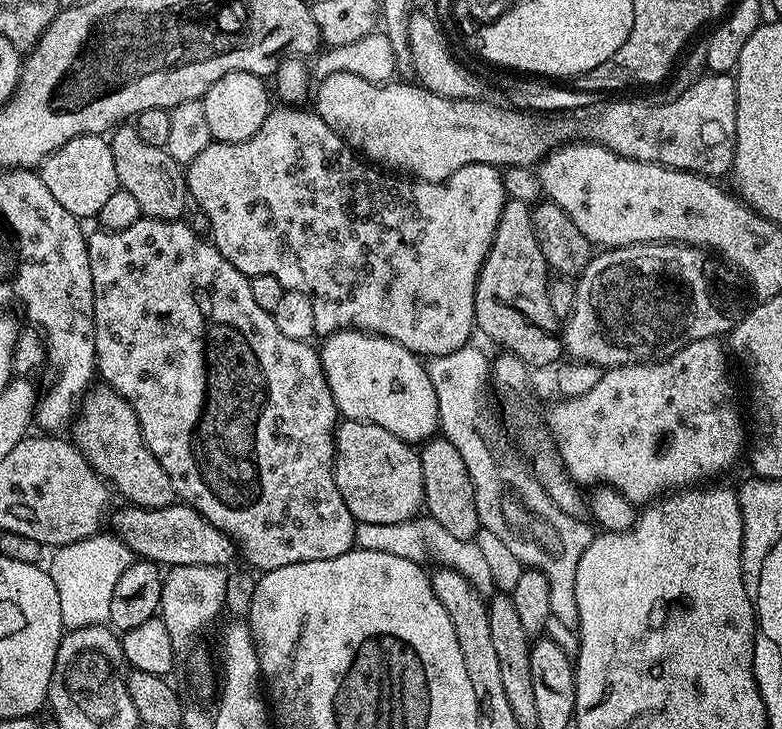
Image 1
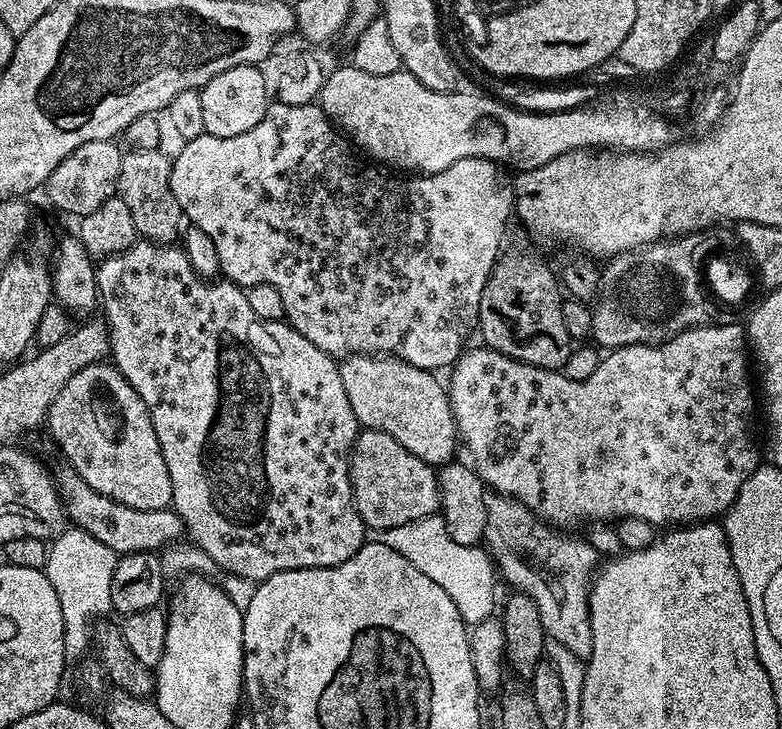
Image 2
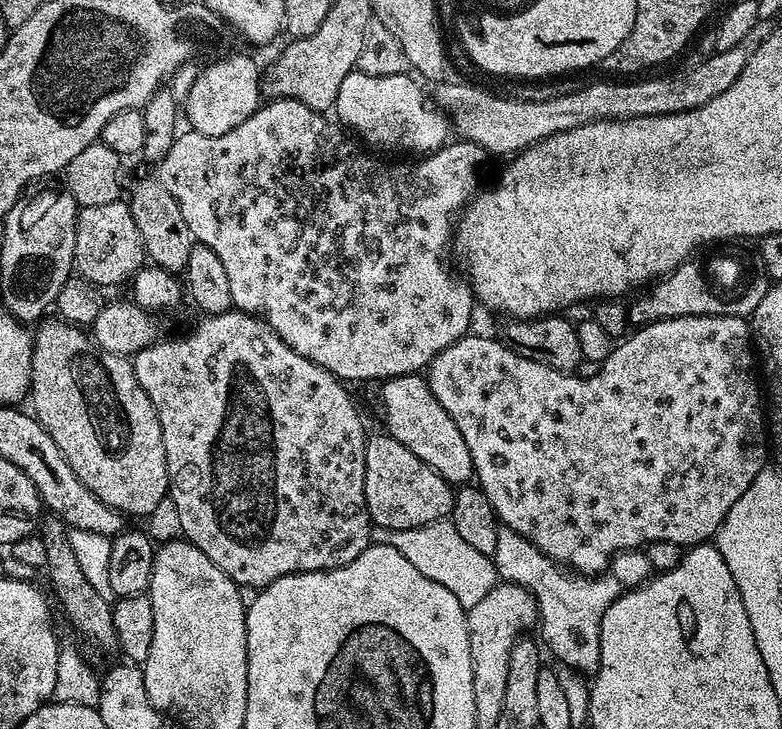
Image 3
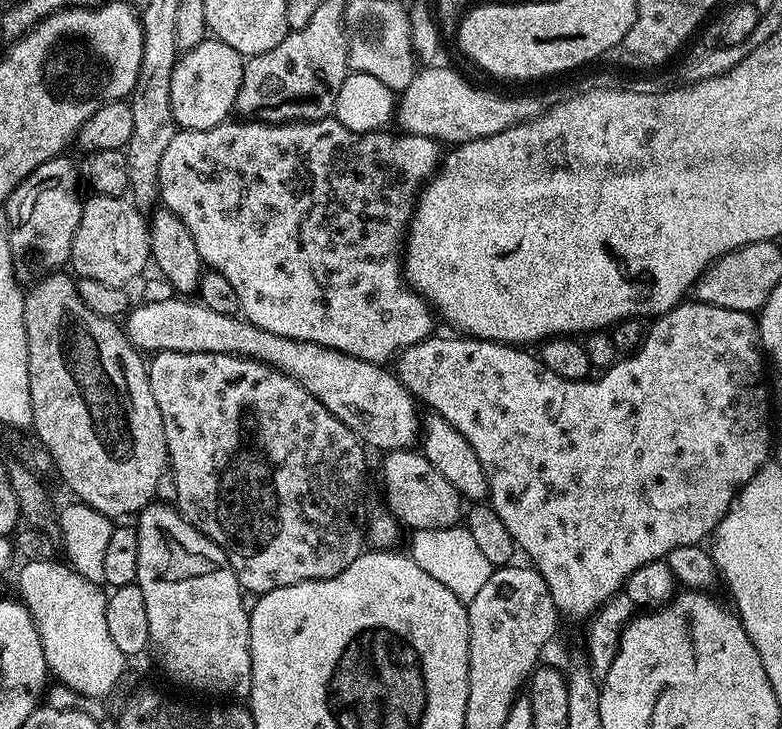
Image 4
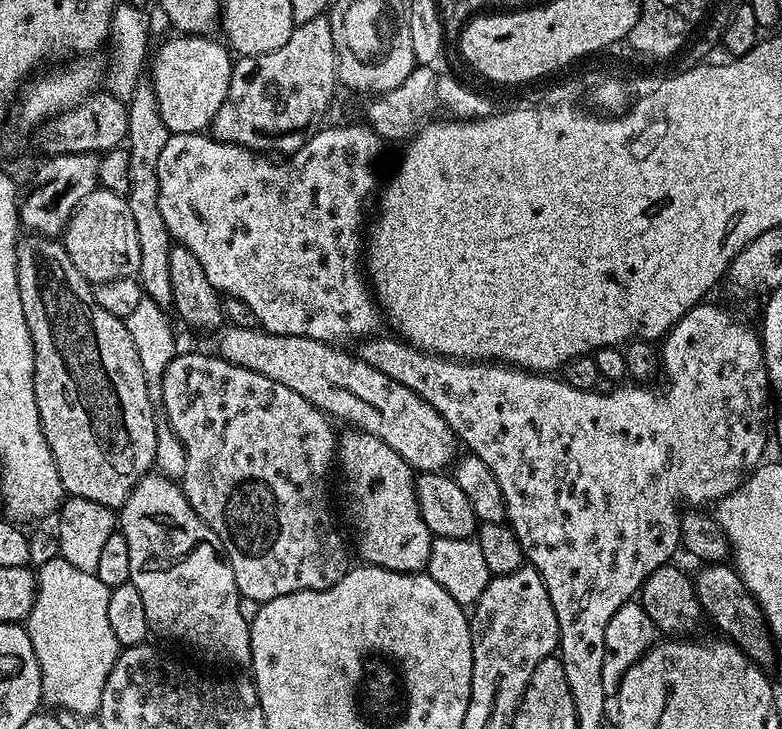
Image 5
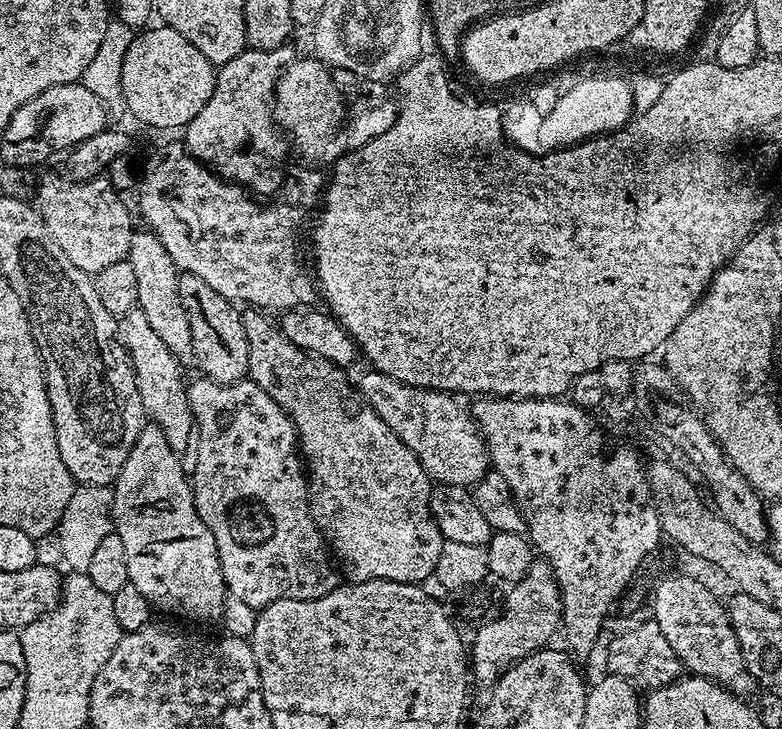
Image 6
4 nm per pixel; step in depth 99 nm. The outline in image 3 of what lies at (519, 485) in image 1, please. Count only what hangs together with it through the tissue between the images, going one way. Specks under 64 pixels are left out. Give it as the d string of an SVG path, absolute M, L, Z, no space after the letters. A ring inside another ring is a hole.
M501 527L498 534L494 563L501 581L522 586L535 598L538 629L540 628L541 636L539 639L542 641L543 647L547 651L549 648L557 656L557 661L560 664L570 666L574 671L581 674L595 674L600 665L602 618L606 614L606 610L610 610L610 606L618 599L622 591L618 578L614 578L610 574L597 574L591 578L577 574L565 568L563 564L557 564L550 557L542 555L538 546L534 546L529 540L522 538L522 534L512 532L506 527Z

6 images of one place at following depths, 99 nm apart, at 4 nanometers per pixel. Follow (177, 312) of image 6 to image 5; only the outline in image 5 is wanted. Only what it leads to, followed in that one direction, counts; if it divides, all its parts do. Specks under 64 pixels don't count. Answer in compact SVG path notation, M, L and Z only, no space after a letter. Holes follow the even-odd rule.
M141 78L138 86L134 86L134 94L126 102L128 106L128 134L126 147L130 154L130 183L126 199L130 206L130 214L134 214L134 230L138 230L138 279L144 288L144 295L161 306L172 304L170 290L170 250L173 238L168 232L166 221L162 218L162 210L158 210L158 157L162 154L162 146L166 146L169 130L166 122L162 122L156 98L152 94L152 85Z

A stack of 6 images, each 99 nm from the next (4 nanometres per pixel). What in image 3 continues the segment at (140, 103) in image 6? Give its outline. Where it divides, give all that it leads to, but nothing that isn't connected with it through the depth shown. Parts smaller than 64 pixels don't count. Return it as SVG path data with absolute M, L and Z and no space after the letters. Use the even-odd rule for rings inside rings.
M224 56L213 64L204 64L197 81L190 86L190 94L182 108L191 131L207 136L226 134L234 126L242 126L262 104L262 68L248 56Z

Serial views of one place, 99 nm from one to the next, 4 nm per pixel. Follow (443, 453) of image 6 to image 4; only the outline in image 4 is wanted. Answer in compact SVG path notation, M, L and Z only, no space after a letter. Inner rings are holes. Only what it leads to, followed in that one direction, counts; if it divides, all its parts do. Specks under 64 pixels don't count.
M196 298L138 304L127 313L122 327L129 342L141 353L209 352L247 356L250 360L277 368L310 390L310 394L314 394L314 398L318 398L334 418L350 426L352 433L360 437L369 449L381 448L384 454L402 452L411 449L415 445L412 443L421 439L422 420L416 417L417 401L387 367L359 360L333 348L270 334L270 330L262 330L239 315L218 314Z

